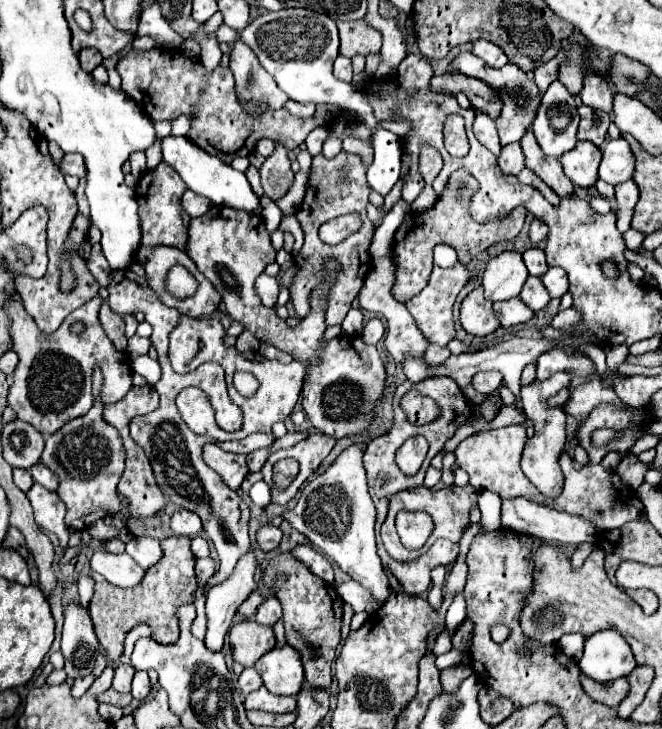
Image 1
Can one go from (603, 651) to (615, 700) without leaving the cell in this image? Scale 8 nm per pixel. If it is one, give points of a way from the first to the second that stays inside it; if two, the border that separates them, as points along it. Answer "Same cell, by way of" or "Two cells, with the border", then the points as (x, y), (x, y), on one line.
Two cells, with the border (582, 675), (601, 684), (611, 683), (613, 680), (627, 677)

